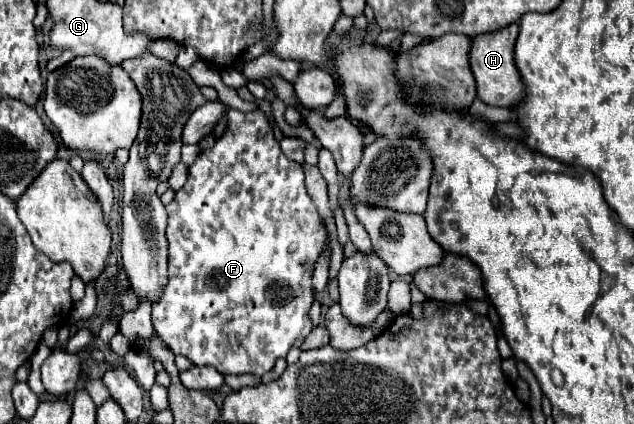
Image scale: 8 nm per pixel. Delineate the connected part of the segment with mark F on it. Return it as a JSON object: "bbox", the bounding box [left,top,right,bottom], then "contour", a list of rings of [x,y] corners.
{"bbox":[152,109,326,377],"contour":[[[228,109],[228,129],[220,139],[216,139],[214,147],[208,151],[202,151],[194,165],[188,169],[188,181],[180,191],[176,191],[176,197],[170,205],[166,205],[168,213],[168,283],[166,289],[162,289],[162,297],[154,301],[152,305],[152,325],[156,333],[162,337],[162,341],[176,353],[176,355],[186,355],[194,365],[212,365],[216,367],[222,375],[242,375],[242,373],[254,373],[262,377],[268,373],[276,359],[286,357],[286,353],[292,347],[300,347],[302,341],[308,337],[312,331],[312,321],[310,321],[310,305],[314,301],[314,289],[312,289],[312,271],[314,263],[320,255],[320,249],[326,241],[324,227],[320,223],[320,215],[310,201],[306,187],[304,187],[304,171],[302,165],[286,159],[286,155],[280,151],[278,141],[274,139],[272,125],[264,117],[262,111],[250,111],[242,113],[236,109]]]}

